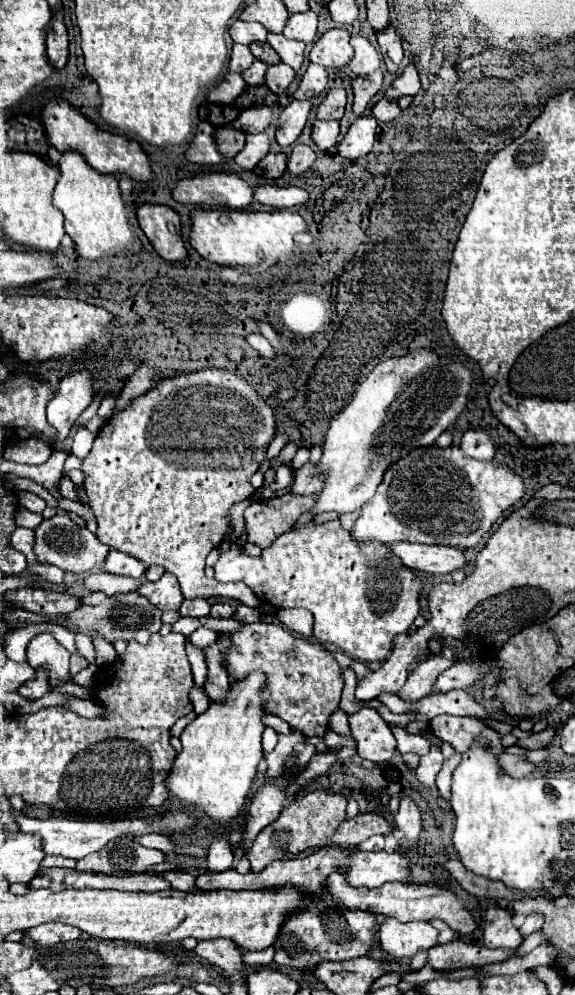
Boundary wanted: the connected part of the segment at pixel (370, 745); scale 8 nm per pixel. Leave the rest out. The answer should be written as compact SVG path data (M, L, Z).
M361 708L349 716L351 736L357 742L357 754L363 760L387 762L395 752L395 736L391 734L387 722L377 714L375 708Z

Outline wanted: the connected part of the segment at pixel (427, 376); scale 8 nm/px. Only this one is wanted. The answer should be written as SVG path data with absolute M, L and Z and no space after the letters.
M425 348L377 364L375 370L358 384L345 407L331 420L331 428L325 436L325 446L321 456L321 470L325 472L327 478L323 490L319 492L317 504L311 512L317 514L327 510L337 510L343 514L343 512L353 512L361 508L363 502L371 500L375 488L379 486L391 462L397 462L399 458L403 458L403 454L409 454L419 446L431 446L437 440L437 436L443 434L457 420L457 416L463 412L467 404L471 382L473 382L473 372L465 364L451 362Z

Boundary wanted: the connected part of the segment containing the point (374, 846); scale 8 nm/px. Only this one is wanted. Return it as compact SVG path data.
M371 836L371 838L367 838L365 842L359 844L361 850L373 850L373 852L383 850L383 846L385 846L385 836Z

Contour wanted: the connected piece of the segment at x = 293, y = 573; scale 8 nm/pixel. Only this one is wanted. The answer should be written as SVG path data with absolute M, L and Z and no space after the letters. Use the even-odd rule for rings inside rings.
M339 520L325 524L303 524L291 532L277 538L259 556L249 556L237 540L229 542L231 548L221 554L215 564L215 578L219 582L245 582L261 602L273 604L277 608L307 608L315 616L313 636L321 644L331 642L339 646L345 654L355 658L365 658L367 662L383 662L391 652L391 640L397 634L405 634L419 614L419 598L423 592L423 582L417 574L407 568L389 550L387 544L377 540L357 542L349 530L341 526Z

